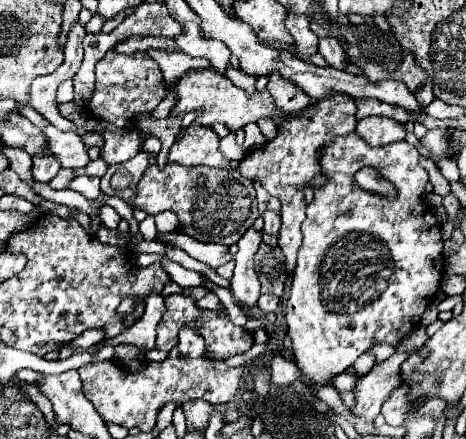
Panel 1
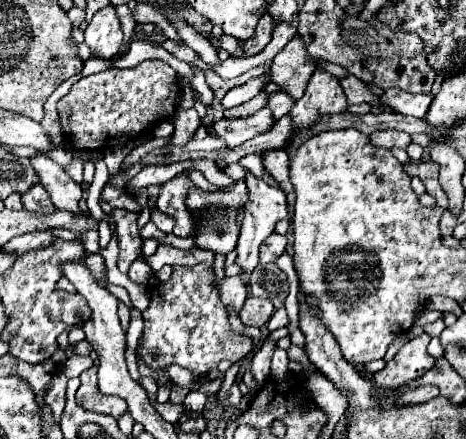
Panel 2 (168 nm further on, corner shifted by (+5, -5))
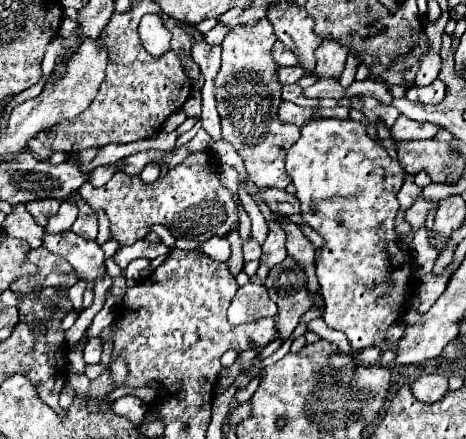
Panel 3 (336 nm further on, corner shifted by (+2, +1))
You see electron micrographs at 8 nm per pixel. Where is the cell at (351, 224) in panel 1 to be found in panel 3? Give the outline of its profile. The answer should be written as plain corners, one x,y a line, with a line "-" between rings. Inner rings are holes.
315,119
303,125
301,139
287,153
287,173
297,189
303,221
325,239
325,245
315,251
325,301
323,321
343,331
355,351
381,347
387,329
405,315
413,297
415,275
409,253
413,235
425,227
425,217
435,213
439,203
415,199
405,211
411,231
401,235
395,229
397,191
407,173
381,143
367,135
365,125
353,119

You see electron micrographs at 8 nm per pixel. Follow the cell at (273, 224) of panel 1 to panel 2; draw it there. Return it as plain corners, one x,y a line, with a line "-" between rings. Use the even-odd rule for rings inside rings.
272,233
268,239
264,239
262,247
260,247
260,263
266,265
266,263
274,263
284,251
286,251
286,237
284,235
278,235
278,233

